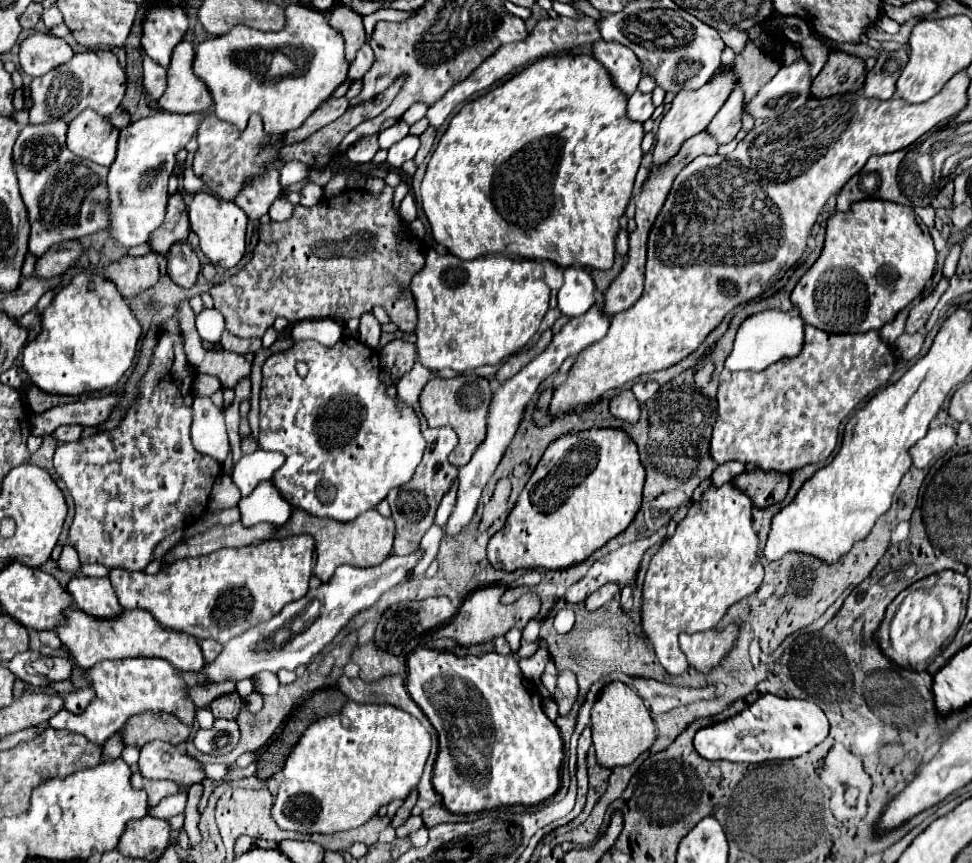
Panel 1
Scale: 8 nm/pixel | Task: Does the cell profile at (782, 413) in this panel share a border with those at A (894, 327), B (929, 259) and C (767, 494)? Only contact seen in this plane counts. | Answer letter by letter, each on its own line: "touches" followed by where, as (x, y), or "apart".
A: touches (883, 339)
B: touches (839, 332)
C: touches (772, 471)

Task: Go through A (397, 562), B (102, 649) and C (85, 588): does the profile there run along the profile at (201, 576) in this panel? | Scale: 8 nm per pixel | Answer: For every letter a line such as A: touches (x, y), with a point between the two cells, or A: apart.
A: touches (268, 619)
B: touches (160, 623)
C: touches (115, 593)

